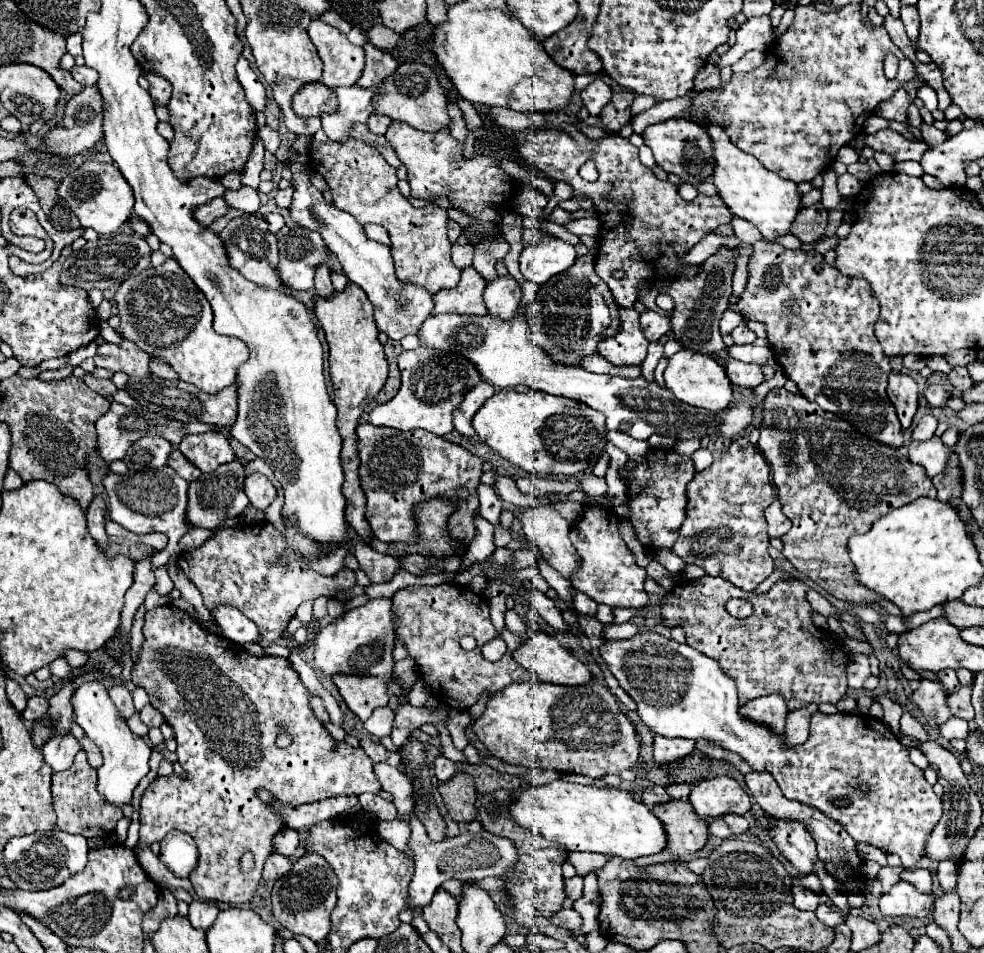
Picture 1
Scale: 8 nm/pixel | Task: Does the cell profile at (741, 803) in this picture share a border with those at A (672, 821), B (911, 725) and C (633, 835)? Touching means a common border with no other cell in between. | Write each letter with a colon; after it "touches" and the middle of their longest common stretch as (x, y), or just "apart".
A: touches (695, 811)
B: apart
C: apart

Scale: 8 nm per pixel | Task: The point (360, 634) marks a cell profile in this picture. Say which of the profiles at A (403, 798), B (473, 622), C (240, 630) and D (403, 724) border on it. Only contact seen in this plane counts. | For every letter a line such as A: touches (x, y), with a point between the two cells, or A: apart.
A: apart
B: touches (396, 618)
C: apart
D: apart

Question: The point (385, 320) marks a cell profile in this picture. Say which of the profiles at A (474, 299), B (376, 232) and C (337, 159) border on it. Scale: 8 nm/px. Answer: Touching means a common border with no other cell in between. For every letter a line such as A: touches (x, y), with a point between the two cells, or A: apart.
A: touches (433, 303)
B: touches (374, 239)
C: touches (406, 281)

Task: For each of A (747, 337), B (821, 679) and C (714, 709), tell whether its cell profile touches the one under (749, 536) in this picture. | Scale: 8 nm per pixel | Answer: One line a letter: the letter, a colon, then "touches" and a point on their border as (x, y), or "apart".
A: apart
B: touches (730, 583)
C: apart

